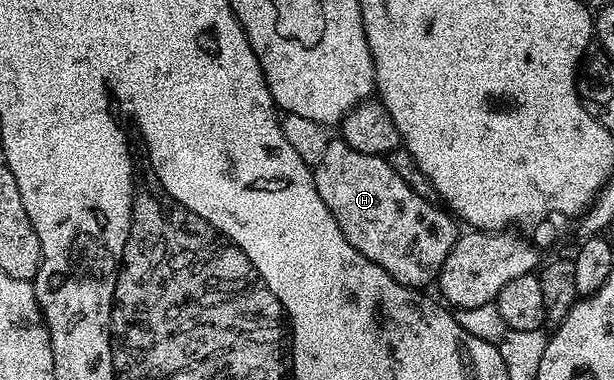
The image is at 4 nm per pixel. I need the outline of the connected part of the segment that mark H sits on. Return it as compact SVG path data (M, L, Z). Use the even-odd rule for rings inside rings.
M340 139L330 140L323 159L312 166L312 171L319 199L327 203L327 211L335 215L339 231L355 251L411 289L420 290L425 287L421 285L436 282L443 259L459 236L458 222L440 204L415 195L385 157L363 155Z

